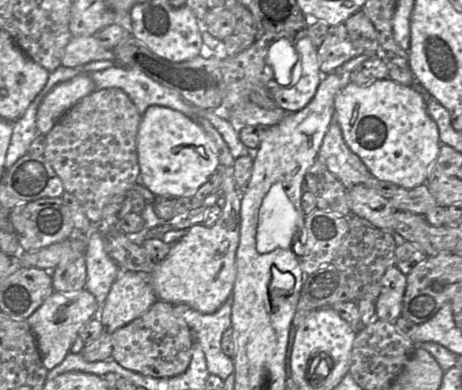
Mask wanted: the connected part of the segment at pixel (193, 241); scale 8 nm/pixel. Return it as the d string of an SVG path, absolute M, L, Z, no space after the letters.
M220 164L218 170L222 182L220 190L225 197L221 216L212 226L193 225L187 233L171 245L165 259L156 262L148 277L158 300L186 304L205 314L211 314L231 296L236 278L236 252L240 238L240 207L242 191L233 177L233 166Z

